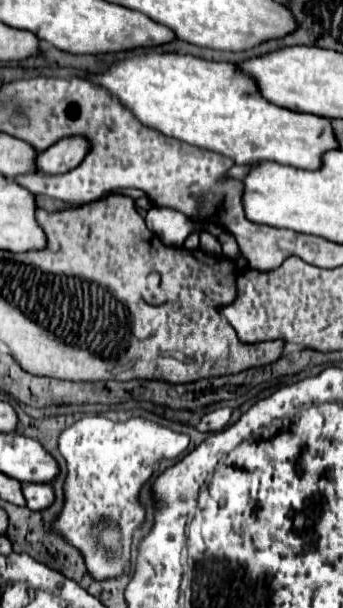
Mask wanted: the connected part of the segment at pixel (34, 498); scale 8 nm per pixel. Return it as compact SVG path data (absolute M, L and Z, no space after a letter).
M34 482L22 484L22 494L30 510L44 510L54 502L54 492L50 484L34 484Z

